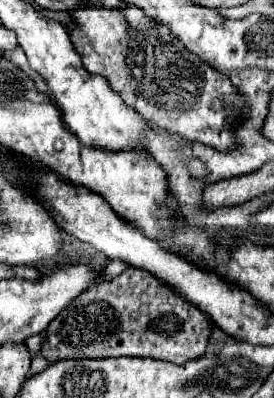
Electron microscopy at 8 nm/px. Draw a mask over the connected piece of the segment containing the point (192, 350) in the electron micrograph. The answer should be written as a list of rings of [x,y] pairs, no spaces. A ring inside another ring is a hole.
[[[127,268],[111,282],[97,284],[79,294],[47,328],[49,340],[41,354],[53,360],[67,358],[115,358],[115,356],[149,356],[183,364],[205,354],[213,324],[197,306],[159,284],[145,270]]]

